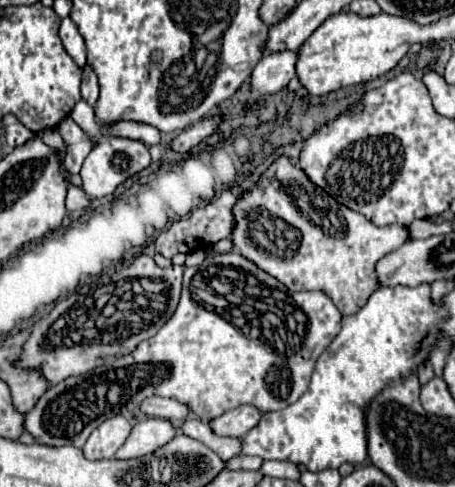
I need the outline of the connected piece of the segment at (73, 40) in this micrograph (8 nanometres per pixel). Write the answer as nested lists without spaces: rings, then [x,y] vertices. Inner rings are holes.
[[[65,17],[65,19],[61,21],[59,37],[61,37],[63,47],[65,47],[65,51],[69,53],[69,57],[71,57],[79,67],[83,67],[83,65],[85,65],[85,43],[83,43],[83,37],[79,35],[79,31],[77,31],[77,25],[75,25],[69,17]]]

